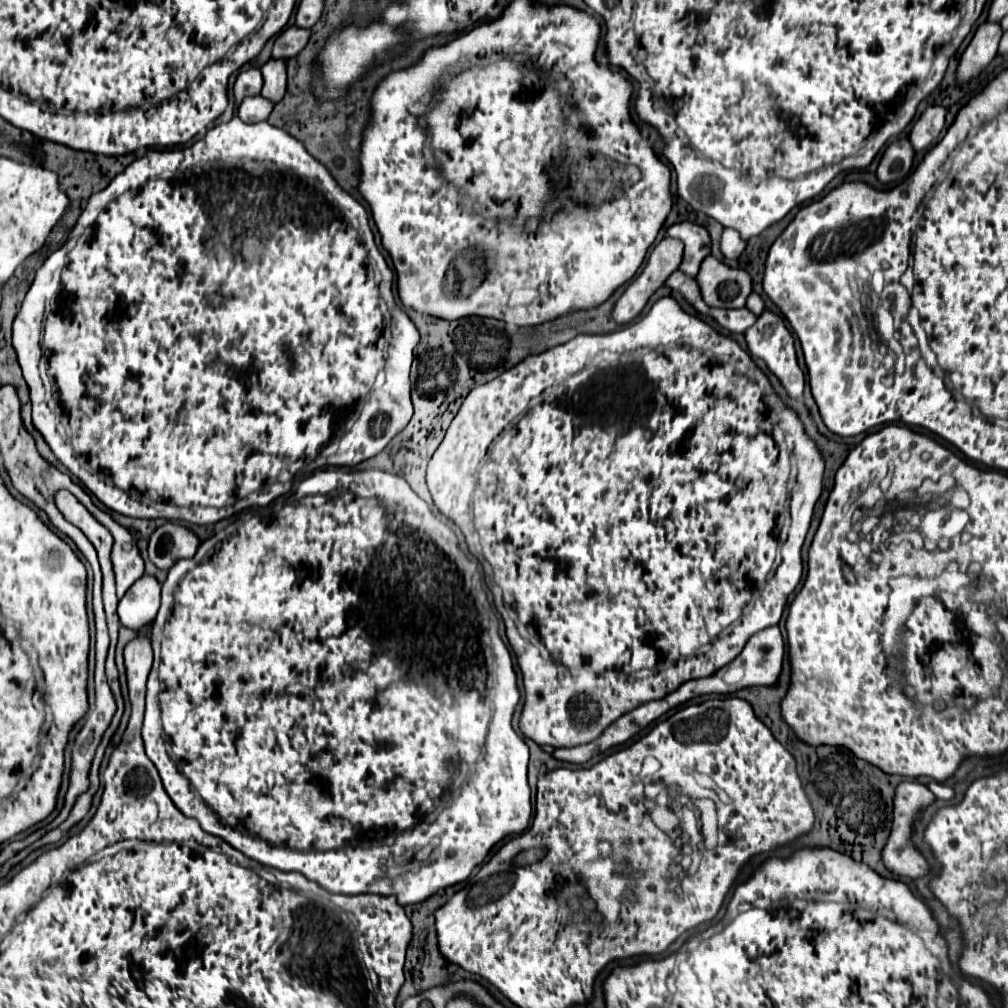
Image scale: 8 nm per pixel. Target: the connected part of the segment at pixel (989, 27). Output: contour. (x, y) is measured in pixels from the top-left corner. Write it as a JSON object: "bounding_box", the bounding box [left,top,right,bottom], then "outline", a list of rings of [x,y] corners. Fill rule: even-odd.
{"bounding_box":[956,22,1002,86],"outline":[[[984,22],[982,26],[978,26],[972,42],[960,56],[960,64],[956,72],[956,86],[968,84],[970,80],[982,74],[982,70],[994,60],[1000,38],[1002,38],[1000,24]]]}

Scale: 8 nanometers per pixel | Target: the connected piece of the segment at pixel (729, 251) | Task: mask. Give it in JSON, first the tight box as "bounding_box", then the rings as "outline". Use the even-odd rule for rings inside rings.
{"bounding_box":[720,228,746,260],"outline":[[[724,228],[722,236],[720,236],[720,252],[728,260],[736,260],[744,248],[746,248],[746,242],[742,242],[738,232],[734,228]]]}

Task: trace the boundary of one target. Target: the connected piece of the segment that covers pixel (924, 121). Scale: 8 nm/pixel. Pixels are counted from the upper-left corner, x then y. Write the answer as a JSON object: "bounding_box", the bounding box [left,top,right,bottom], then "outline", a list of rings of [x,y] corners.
{"bounding_box":[910,106,944,152],"outline":[[[930,106],[922,112],[922,116],[914,122],[910,132],[910,142],[914,152],[926,150],[942,132],[944,128],[944,108],[942,106]]]}

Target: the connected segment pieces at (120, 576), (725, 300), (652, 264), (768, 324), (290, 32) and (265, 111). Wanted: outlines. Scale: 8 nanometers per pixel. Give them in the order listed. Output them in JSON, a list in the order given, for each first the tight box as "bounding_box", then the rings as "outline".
[{"bounding_box":[100,522,144,598],"outline":[[[100,522],[100,524],[106,526],[114,536],[112,566],[116,574],[118,598],[122,598],[126,590],[144,574],[144,562],[140,558],[134,538],[128,538],[128,530],[124,526],[120,526],[118,522]]]},{"bounding_box":[696,256,752,308],"outline":[[[706,256],[696,276],[702,300],[712,308],[744,308],[752,292],[752,280],[744,270],[728,268],[720,260]]]},{"bounding_box":[610,238,682,324],"outline":[[[664,238],[652,250],[644,270],[628,284],[622,296],[616,300],[610,318],[616,324],[626,324],[636,318],[646,306],[648,298],[664,284],[664,280],[678,268],[682,260],[682,244],[672,238]]]},{"bounding_box":[746,312,804,396],"outline":[[[762,312],[762,316],[758,318],[758,322],[746,332],[746,342],[748,342],[748,350],[754,358],[760,358],[766,362],[768,370],[780,380],[780,384],[786,388],[788,396],[802,396],[804,392],[804,372],[798,366],[796,360],[796,350],[794,350],[794,338],[788,332],[788,328],[784,326],[782,318],[778,314],[772,312]]]},{"bounding_box":[272,26,310,58],"outline":[[[290,26],[284,32],[280,32],[274,40],[274,48],[272,48],[272,58],[292,58],[296,56],[308,42],[310,38],[310,30],[304,28],[296,28]]]},{"bounding_box":[238,96,274,124],"outline":[[[254,96],[254,98],[246,98],[240,104],[238,116],[240,116],[240,120],[252,124],[252,122],[258,122],[258,120],[266,120],[268,114],[272,112],[272,108],[274,108],[272,102],[268,102],[262,96]]]}]

